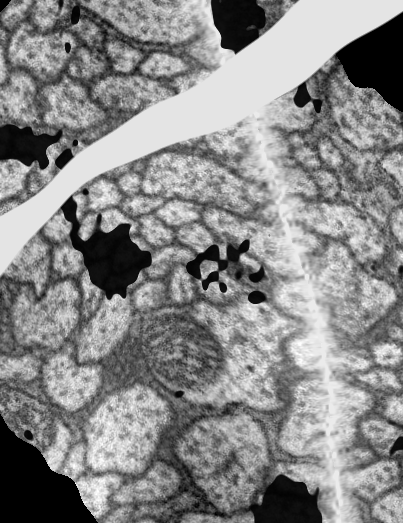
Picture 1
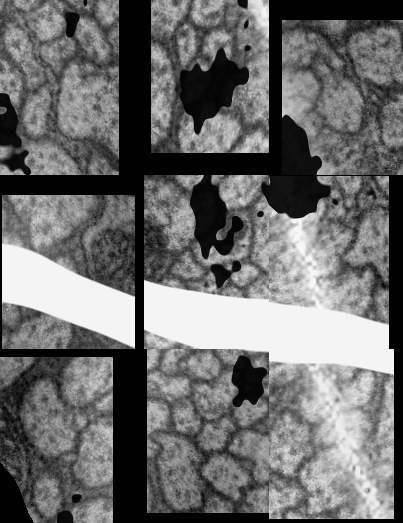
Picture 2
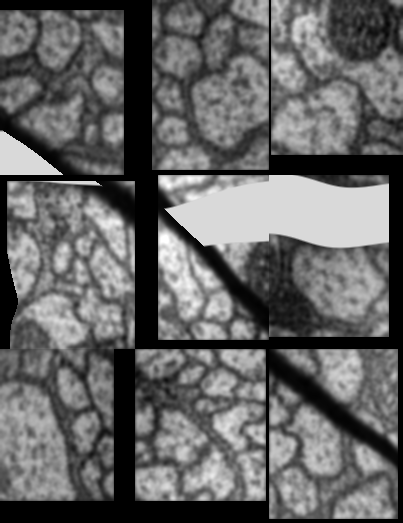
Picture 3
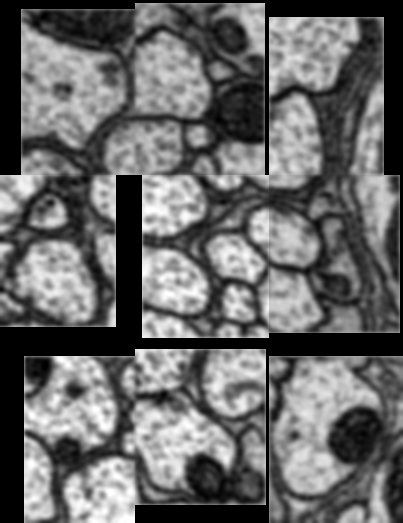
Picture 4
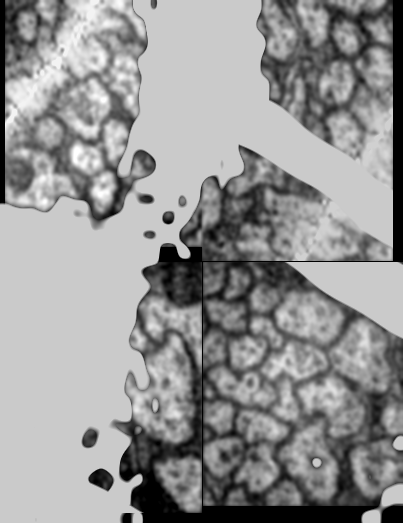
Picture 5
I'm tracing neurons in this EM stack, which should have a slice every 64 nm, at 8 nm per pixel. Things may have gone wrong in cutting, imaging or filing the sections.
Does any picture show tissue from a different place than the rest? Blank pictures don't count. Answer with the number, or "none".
4

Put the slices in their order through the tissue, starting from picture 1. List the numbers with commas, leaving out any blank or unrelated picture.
1, 3, 2, 5

